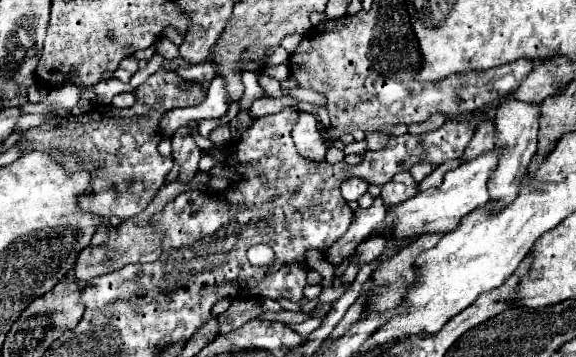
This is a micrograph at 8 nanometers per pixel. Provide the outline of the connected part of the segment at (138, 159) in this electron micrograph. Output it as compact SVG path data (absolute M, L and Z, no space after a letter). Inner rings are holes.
M162 67L136 89L136 103L130 109L96 103L82 115L48 115L42 125L24 131L16 145L22 149L22 153L46 151L48 155L52 153L54 157L60 157L68 173L78 169L76 161L82 157L86 161L84 167L92 169L92 179L88 189L78 195L78 207L106 219L112 215L130 219L148 207L152 197L166 183L166 175L174 165L170 157L162 157L156 149L162 141L162 115L176 107L198 105L206 99L206 91L200 83L192 83L188 91L182 89L180 83L182 79L174 71ZM104 165L108 165L106 171Z

